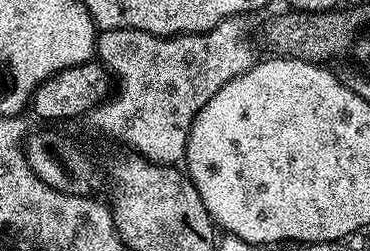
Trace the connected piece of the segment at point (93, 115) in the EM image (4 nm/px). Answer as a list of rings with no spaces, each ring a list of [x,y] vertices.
[[[234,17],[232,19],[224,19],[215,24],[209,31],[200,33],[178,33],[172,37],[162,37],[159,35],[149,35],[146,31],[139,29],[111,29],[110,31],[101,31],[97,36],[96,58],[110,76],[115,80],[115,90],[110,98],[101,103],[94,111],[89,112],[87,122],[97,131],[102,131],[105,135],[110,135],[113,139],[118,139],[121,143],[126,143],[130,152],[139,154],[150,163],[159,163],[162,165],[177,165],[184,160],[185,146],[189,140],[189,130],[195,121],[195,117],[203,109],[203,105],[207,105],[207,101],[211,101],[211,97],[215,97],[215,93],[219,93],[219,89],[223,89],[223,85],[227,85],[227,81],[231,81],[235,77],[239,77],[243,73],[247,73],[247,69],[251,69],[253,64],[258,62],[259,54],[253,48],[253,35],[249,32],[248,18]]]

